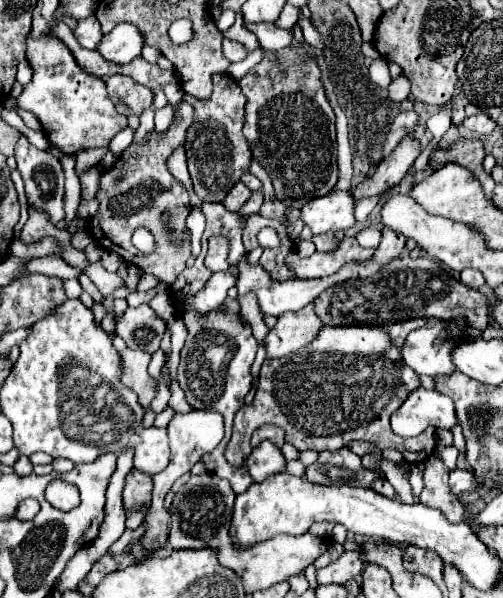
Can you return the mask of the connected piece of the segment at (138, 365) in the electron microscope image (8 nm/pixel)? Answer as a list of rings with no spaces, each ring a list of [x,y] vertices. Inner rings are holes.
[[[124,349],[120,353],[120,357],[122,357],[122,363],[124,363],[122,383],[138,393],[142,407],[148,407],[150,401],[156,397],[156,391],[158,391],[158,383],[148,375],[150,355],[144,353],[144,351]]]

